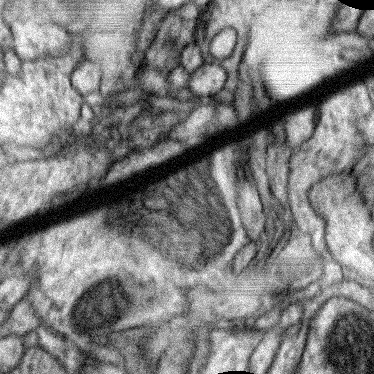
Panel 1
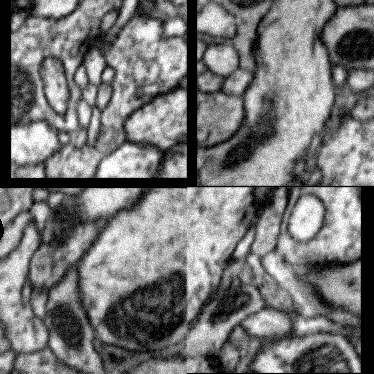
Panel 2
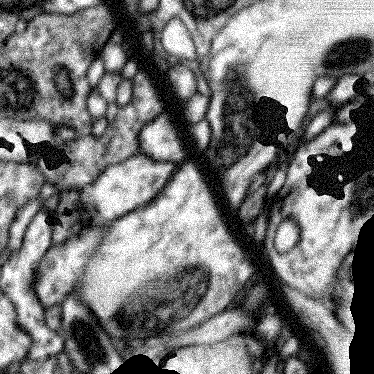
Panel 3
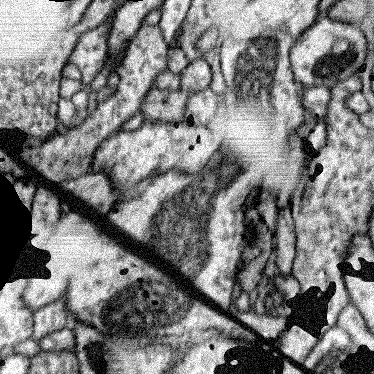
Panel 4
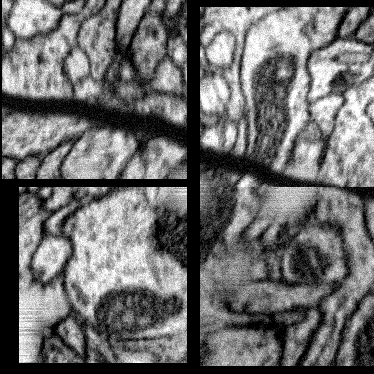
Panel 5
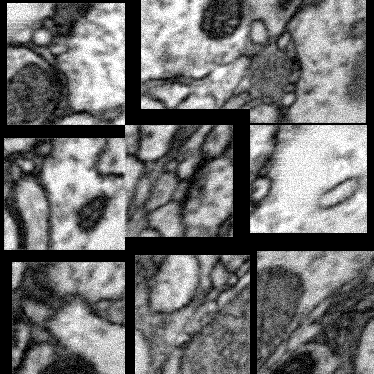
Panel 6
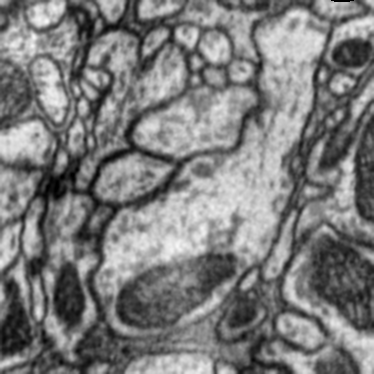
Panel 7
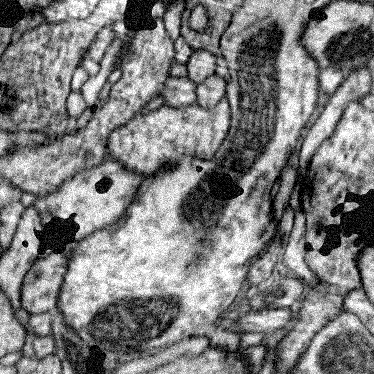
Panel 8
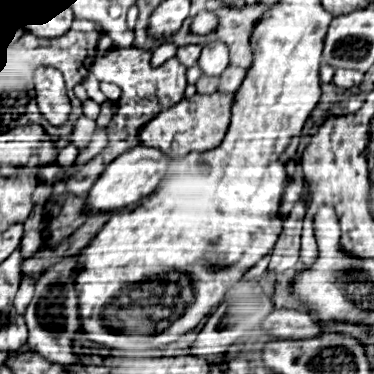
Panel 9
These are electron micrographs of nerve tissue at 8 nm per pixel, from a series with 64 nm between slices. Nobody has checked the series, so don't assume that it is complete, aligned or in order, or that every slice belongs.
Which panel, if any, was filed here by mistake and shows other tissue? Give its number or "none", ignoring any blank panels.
6

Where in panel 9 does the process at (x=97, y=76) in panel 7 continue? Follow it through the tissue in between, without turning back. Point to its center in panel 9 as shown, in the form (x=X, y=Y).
(x=111, y=90)

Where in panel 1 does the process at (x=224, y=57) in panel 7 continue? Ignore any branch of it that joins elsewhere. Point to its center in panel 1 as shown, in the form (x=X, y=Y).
(x=207, y=80)

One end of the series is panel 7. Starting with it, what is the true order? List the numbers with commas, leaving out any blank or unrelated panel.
7, 9, 2, 3, 8, 4, 5, 1

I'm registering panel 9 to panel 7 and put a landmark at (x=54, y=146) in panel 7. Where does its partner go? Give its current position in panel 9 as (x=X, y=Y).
(x=54, y=152)

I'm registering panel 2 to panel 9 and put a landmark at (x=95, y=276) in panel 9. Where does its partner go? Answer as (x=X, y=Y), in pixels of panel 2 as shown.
(x=109, y=274)

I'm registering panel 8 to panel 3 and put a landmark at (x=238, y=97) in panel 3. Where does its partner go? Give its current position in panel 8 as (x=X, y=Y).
(x=258, y=78)

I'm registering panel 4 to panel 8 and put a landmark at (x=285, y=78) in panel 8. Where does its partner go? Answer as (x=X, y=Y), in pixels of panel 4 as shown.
(x=280, y=93)

